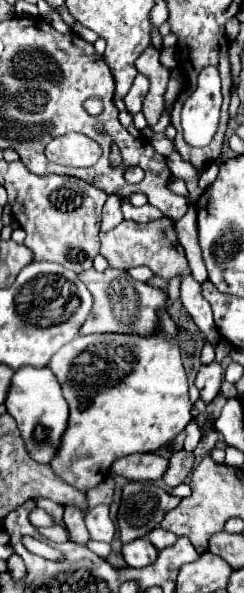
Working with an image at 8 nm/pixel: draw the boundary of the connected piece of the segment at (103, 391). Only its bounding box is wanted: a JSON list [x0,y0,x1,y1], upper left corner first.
[50,310,192,490]

